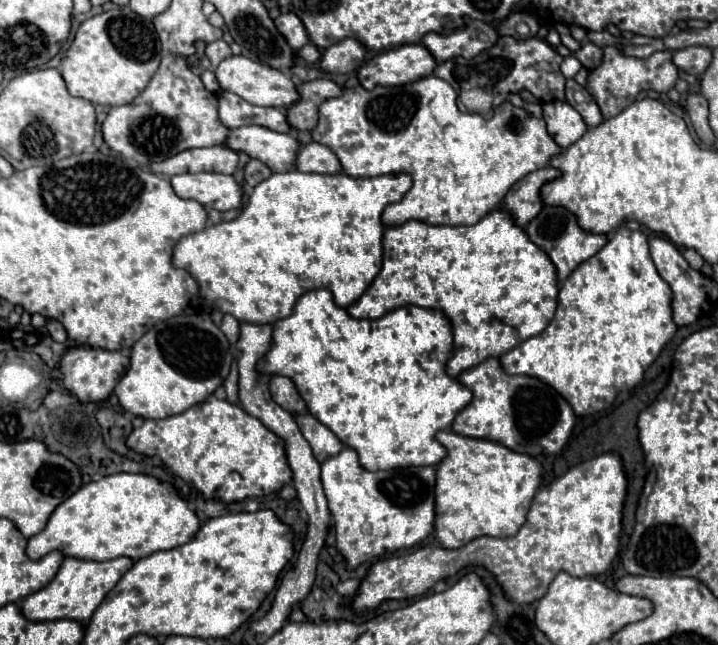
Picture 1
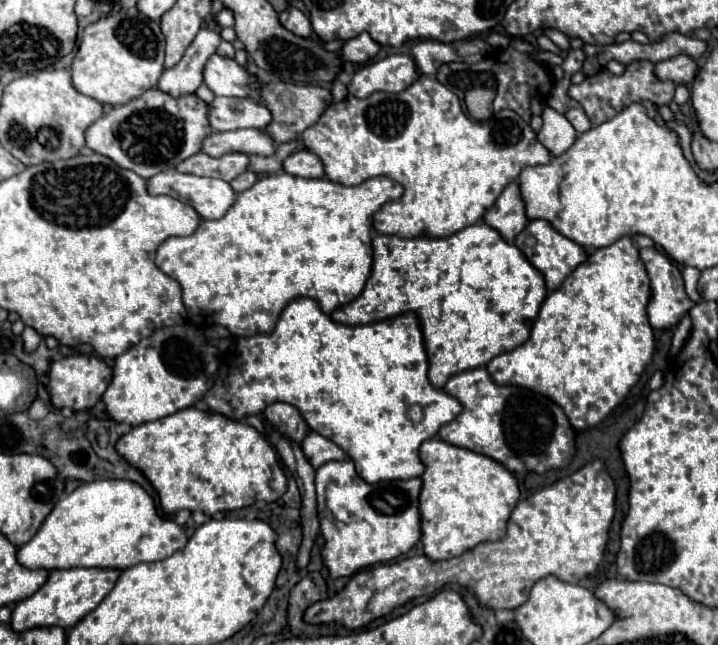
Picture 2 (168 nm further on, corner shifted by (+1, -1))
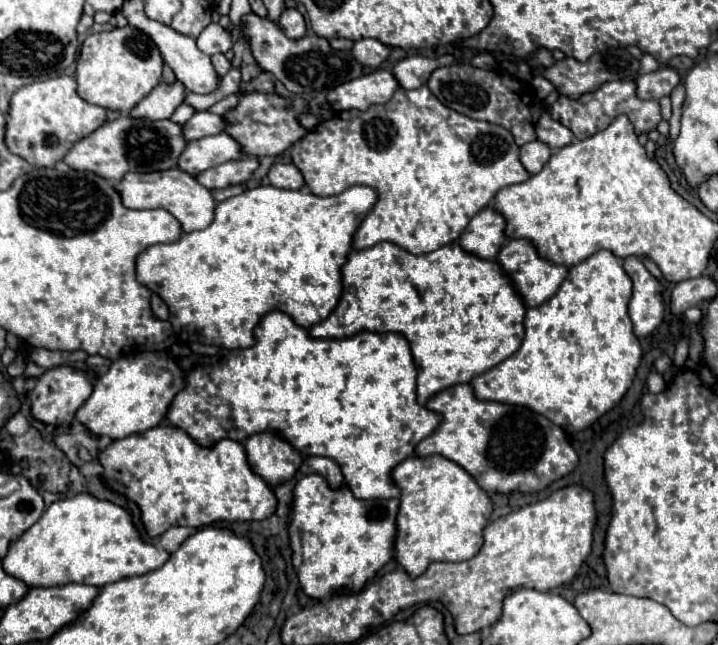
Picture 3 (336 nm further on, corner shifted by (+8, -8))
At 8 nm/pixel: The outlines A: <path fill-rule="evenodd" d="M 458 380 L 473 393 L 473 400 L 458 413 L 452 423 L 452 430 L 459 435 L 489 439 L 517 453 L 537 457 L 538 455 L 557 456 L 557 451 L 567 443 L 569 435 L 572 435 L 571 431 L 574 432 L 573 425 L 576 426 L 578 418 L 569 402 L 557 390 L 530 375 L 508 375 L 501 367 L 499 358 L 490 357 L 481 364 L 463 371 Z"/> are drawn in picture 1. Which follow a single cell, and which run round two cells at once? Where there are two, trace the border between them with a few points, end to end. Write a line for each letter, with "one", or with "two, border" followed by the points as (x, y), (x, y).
A: one

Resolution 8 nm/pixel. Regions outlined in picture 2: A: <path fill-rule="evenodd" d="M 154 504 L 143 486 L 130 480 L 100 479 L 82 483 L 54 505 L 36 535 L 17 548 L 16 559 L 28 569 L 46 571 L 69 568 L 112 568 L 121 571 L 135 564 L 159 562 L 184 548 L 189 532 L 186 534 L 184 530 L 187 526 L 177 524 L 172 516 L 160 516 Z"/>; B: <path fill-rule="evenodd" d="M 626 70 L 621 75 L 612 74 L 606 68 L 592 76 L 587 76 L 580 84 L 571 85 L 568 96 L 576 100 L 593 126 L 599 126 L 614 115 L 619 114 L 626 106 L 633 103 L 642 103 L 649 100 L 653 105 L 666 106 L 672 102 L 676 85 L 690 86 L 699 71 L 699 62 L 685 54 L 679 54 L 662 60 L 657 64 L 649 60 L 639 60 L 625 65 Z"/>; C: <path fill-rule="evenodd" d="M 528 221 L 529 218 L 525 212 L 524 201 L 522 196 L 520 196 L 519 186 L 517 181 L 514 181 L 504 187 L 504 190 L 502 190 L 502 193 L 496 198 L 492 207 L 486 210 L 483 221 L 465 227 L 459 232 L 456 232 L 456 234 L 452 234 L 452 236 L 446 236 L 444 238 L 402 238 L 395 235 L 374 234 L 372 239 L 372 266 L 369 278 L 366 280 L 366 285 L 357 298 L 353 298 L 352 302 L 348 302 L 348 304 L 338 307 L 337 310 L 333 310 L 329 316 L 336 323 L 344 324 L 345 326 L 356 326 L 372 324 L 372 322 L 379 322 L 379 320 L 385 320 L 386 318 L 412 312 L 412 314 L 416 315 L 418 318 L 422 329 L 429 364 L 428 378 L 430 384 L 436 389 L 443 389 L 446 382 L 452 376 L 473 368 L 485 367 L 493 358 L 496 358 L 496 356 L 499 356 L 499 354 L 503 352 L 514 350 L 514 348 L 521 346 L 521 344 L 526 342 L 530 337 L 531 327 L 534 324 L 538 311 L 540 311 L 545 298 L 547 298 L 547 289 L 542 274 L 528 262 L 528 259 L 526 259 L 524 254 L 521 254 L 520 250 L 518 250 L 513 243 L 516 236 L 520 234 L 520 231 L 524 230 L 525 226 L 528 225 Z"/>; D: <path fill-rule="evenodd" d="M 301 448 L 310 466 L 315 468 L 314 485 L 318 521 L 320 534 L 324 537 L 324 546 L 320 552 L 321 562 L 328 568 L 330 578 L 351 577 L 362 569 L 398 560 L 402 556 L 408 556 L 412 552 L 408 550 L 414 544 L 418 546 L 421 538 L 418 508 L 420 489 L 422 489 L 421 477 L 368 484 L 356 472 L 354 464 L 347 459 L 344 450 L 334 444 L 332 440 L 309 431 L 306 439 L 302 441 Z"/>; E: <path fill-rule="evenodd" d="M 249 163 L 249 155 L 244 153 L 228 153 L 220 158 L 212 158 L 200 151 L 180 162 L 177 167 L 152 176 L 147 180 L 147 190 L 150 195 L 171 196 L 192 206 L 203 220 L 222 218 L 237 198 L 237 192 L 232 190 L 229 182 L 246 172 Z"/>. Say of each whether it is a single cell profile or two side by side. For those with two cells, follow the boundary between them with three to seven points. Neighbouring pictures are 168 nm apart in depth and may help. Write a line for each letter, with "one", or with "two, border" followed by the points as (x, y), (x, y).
A: one
B: two, border (655, 64), (653, 73), (661, 80), (671, 81), (675, 85)
C: two, border (482, 221), (493, 227), (509, 243), (512, 243)
D: two, border (346, 459), (330, 460), (315, 469)
E: two, border (176, 168), (180, 171), (196, 175), (218, 177), (228, 182)

